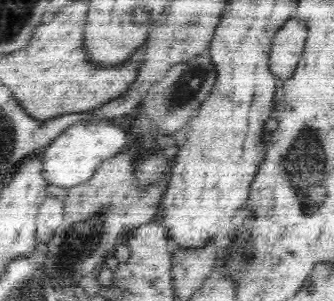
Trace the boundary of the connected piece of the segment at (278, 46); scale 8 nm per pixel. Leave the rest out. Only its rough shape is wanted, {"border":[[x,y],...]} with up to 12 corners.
{"border":[[296,17],[276,32],[269,68],[286,81],[298,65],[307,27]]}

